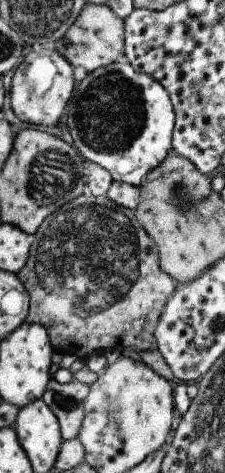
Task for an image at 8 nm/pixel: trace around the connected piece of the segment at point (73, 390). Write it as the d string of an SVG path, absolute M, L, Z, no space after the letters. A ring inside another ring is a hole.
M53 377L47 380L40 397L56 417L63 440L76 437L84 416L83 398L87 395L88 385L77 381L59 384Z

